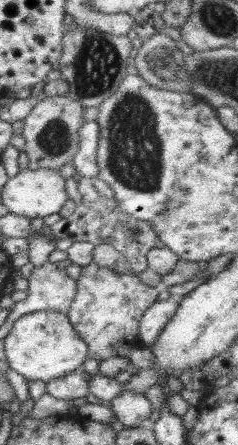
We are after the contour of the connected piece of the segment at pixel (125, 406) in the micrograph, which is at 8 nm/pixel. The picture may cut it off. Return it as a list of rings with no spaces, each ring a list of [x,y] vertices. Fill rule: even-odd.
[[[122,390],[112,401],[108,403],[116,420],[120,420],[125,427],[137,428],[143,420],[149,418],[152,412],[151,401],[143,393]]]

